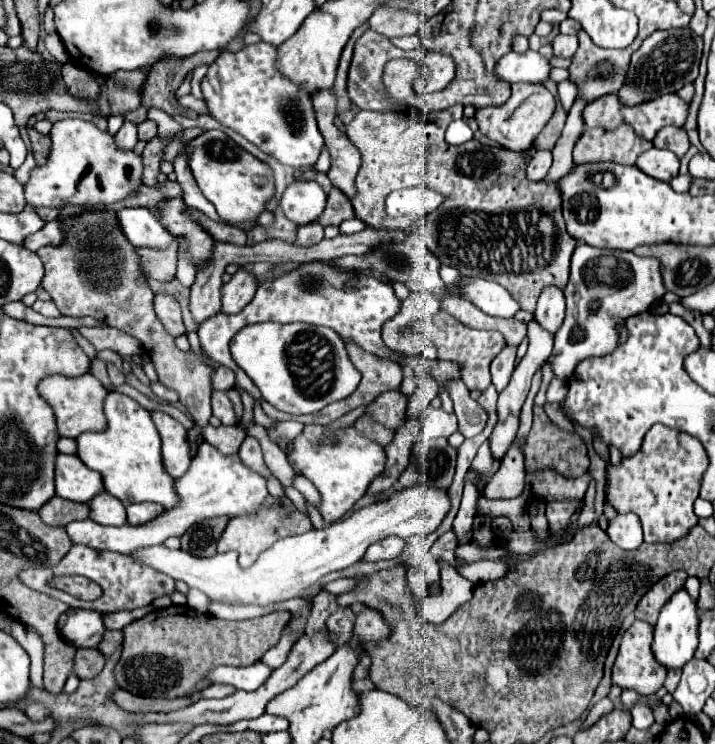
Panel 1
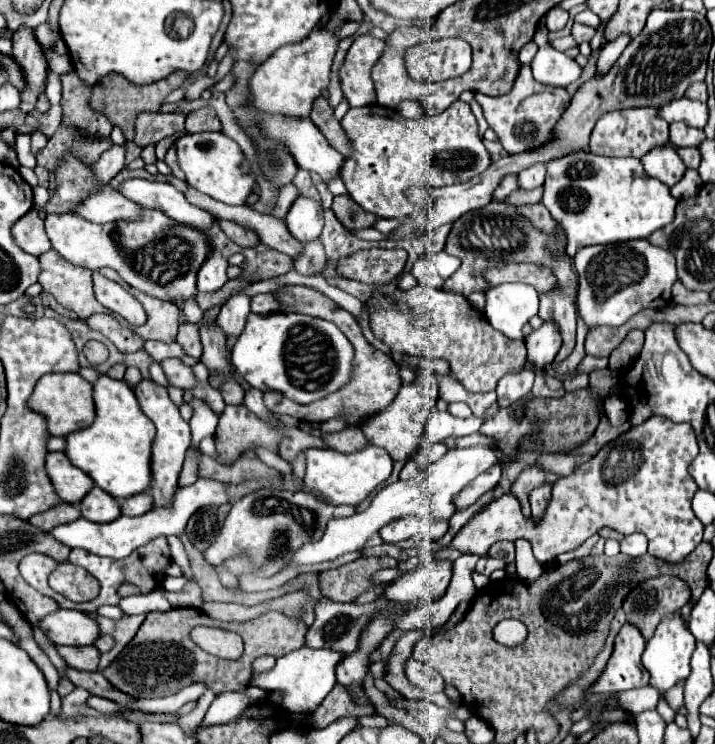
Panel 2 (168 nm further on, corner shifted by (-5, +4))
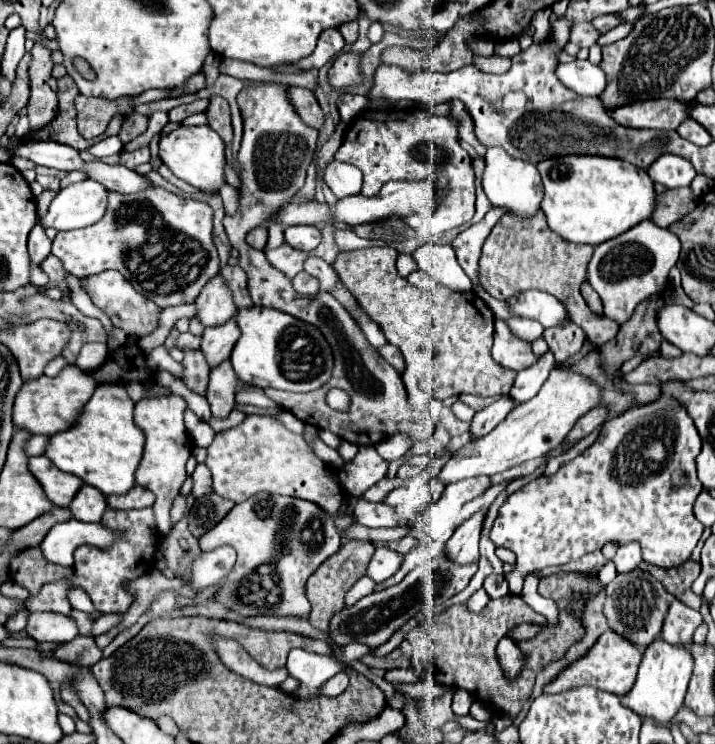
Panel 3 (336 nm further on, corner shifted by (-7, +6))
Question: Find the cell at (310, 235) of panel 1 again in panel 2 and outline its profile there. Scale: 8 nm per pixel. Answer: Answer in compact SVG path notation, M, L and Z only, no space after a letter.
M313 240L309 244L305 244L305 252L301 256L301 260L295 260L295 272L303 274L303 276L319 276L321 270L325 268L325 250L321 240Z

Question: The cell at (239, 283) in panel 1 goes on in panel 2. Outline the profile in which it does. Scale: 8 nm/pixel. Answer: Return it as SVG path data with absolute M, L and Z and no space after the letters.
M237 294L221 308L221 312L217 316L217 326L223 330L223 334L227 338L233 338L233 336L237 338L243 332L245 320L251 312L249 302L251 302L251 298L243 296L243 294Z

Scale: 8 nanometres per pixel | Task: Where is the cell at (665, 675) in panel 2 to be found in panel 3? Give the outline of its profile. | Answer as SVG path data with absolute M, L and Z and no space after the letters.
M657 638L643 652L637 682L631 688L631 692L621 698L623 706L637 712L641 718L653 718L653 720L657 720L657 724L665 726L677 714L677 710L681 708L681 704L685 700L693 664L695 664L695 660L687 646L669 646L669 642L663 642L661 638Z

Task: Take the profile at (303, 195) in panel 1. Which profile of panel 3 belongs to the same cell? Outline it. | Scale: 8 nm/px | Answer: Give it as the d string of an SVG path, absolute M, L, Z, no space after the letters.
M287 226L285 242L297 250L311 252L321 242L321 230L315 226Z

